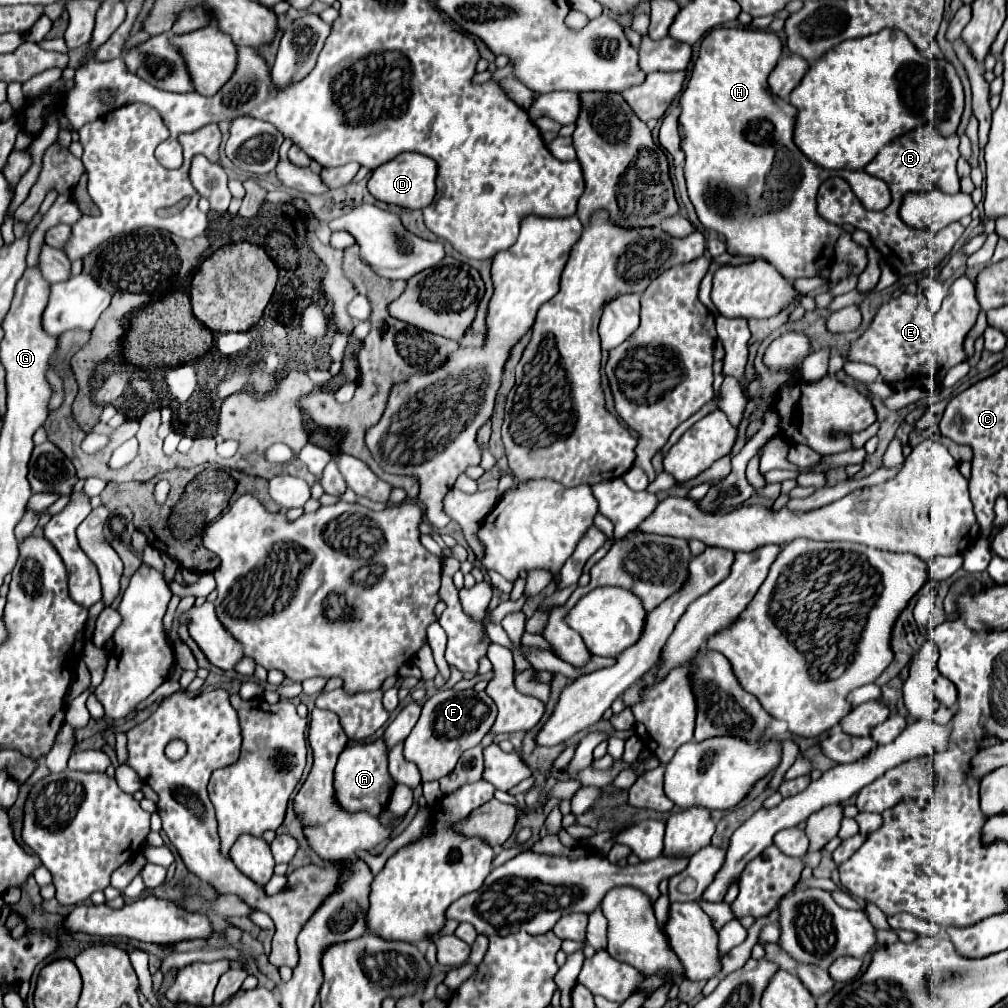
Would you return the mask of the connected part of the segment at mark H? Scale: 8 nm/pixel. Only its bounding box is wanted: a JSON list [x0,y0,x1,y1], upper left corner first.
[679,29,891,279]

